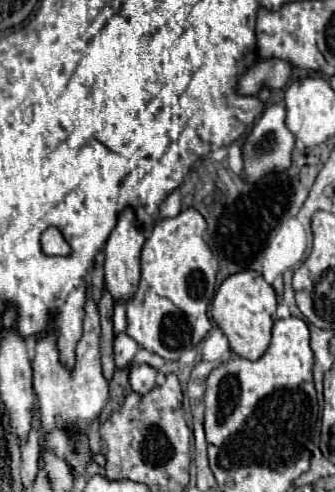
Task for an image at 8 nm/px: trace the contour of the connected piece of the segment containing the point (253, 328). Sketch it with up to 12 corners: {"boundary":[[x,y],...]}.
{"boundary":[[254,270],[226,278],[212,318],[230,350],[258,360],[270,344],[274,288]]}

